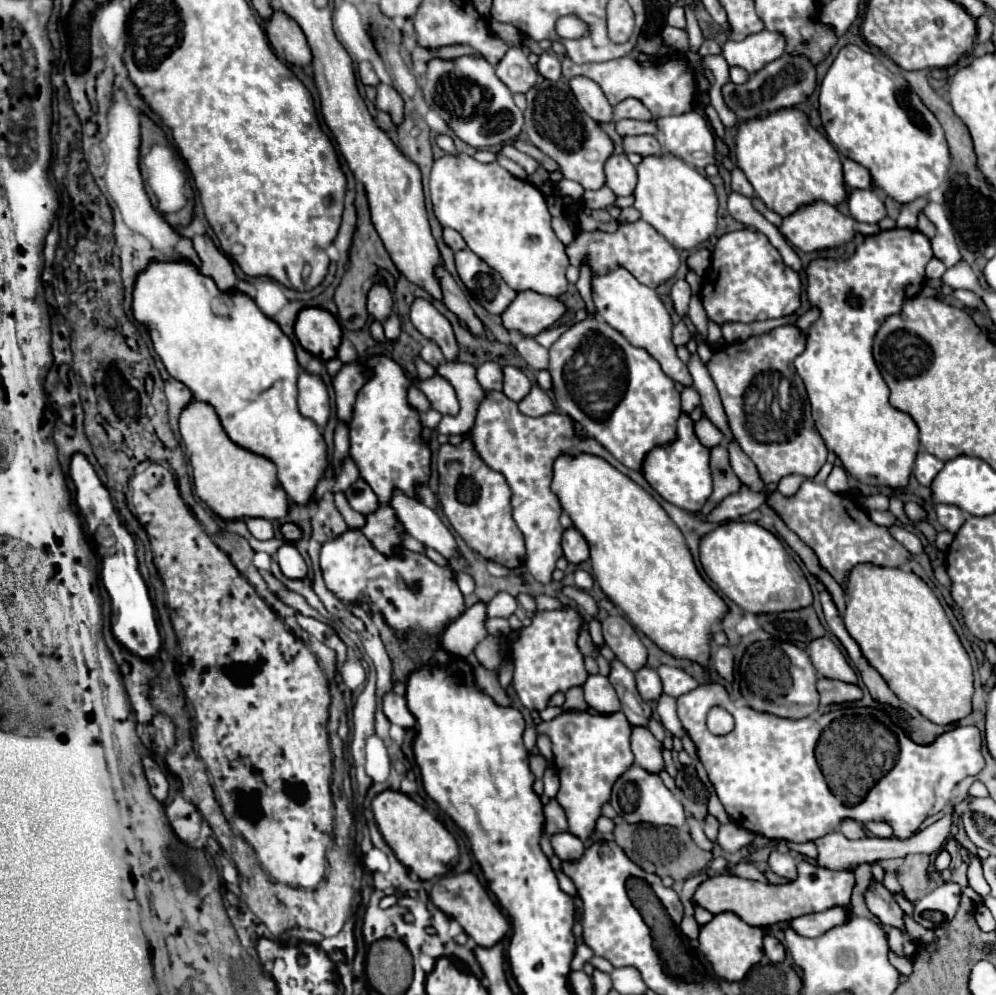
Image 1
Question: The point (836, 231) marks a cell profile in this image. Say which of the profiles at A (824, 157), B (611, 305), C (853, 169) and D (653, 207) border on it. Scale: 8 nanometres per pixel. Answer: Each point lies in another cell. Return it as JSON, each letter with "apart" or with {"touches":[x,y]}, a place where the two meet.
{"A":{"touches":[810,203]},"B":"apart","C":"apart","D":"apart"}

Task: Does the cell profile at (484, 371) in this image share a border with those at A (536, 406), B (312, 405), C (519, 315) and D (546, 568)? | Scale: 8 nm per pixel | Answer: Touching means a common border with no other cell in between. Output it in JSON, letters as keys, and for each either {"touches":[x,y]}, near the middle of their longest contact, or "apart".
{"A":"apart","B":"apart","C":"apart","D":{"touches":[494,390]}}

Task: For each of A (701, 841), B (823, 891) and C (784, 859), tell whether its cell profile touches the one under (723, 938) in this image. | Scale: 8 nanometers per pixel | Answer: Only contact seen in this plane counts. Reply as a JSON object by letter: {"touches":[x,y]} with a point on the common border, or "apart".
{"A":"apart","B":{"touches":[741,918]},"C":"apart"}

